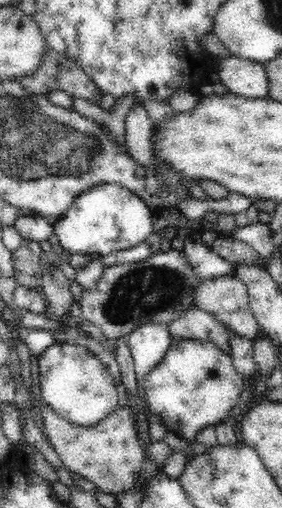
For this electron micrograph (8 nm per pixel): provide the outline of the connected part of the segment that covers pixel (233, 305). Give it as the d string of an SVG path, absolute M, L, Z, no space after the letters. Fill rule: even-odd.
M235 275L197 281L196 291L193 293L194 304L213 315L229 331L251 340L262 336L260 324L256 321L249 304L247 287Z

